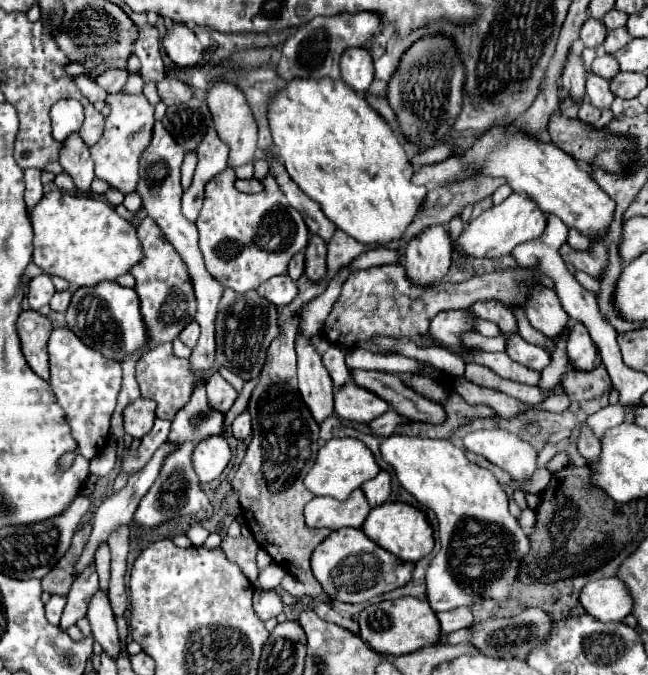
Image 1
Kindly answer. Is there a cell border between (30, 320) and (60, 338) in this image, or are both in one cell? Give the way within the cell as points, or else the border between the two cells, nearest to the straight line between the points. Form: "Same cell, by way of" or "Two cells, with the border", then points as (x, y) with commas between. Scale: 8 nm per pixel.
Two cells, with the border (49, 382), (50, 365), (48, 354), (48, 342), (49, 337), (51, 336), (51, 333), (53, 332), (53, 329), (56, 326)

